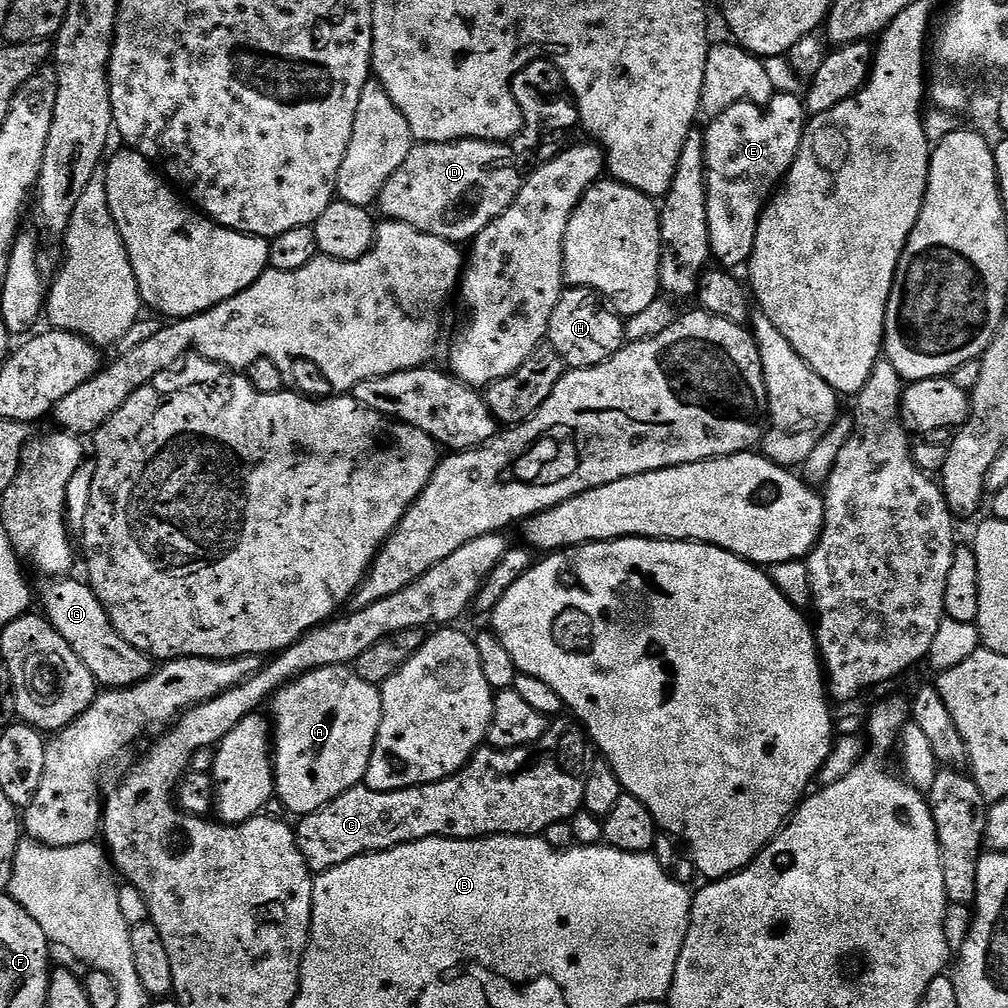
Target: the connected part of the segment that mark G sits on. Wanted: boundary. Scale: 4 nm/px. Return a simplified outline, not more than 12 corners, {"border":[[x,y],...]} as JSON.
{"border":[[83,579],[44,588],[43,615],[97,685],[129,688],[154,671]]}

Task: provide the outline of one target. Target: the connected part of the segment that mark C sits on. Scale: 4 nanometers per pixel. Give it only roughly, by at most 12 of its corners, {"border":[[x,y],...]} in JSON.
{"border":[[553,719],[460,771],[346,790],[294,831],[319,874],[431,836],[534,836],[584,803],[590,741]]}

